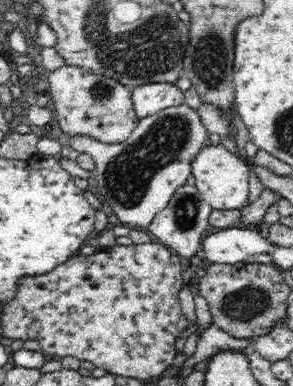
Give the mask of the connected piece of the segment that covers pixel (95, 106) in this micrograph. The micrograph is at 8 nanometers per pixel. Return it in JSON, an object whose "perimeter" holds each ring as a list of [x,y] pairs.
{"perimeter":[[[65,64],[45,77],[50,82],[48,98],[54,102],[58,126],[69,136],[90,136],[105,144],[118,144],[128,139],[140,122],[134,111],[132,90],[106,75]]]}

